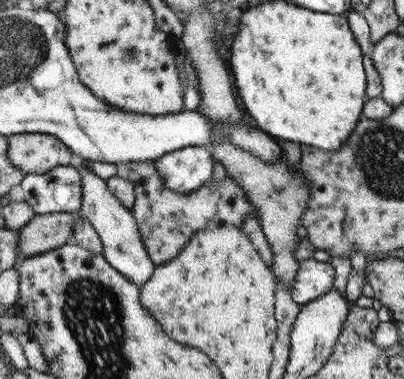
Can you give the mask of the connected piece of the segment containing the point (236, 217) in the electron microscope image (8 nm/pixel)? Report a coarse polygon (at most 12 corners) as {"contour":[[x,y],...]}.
{"contour":[[154,162],[127,163],[132,216],[155,266],[192,234],[258,219],[227,175],[191,193]]}

